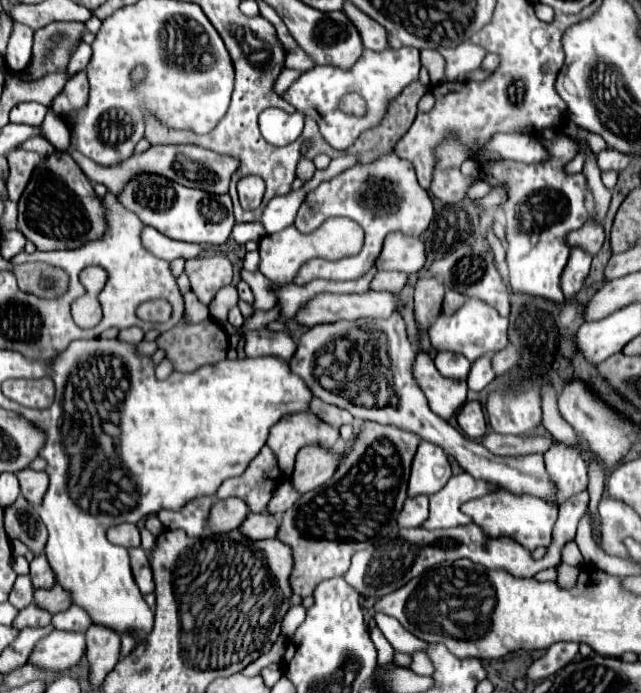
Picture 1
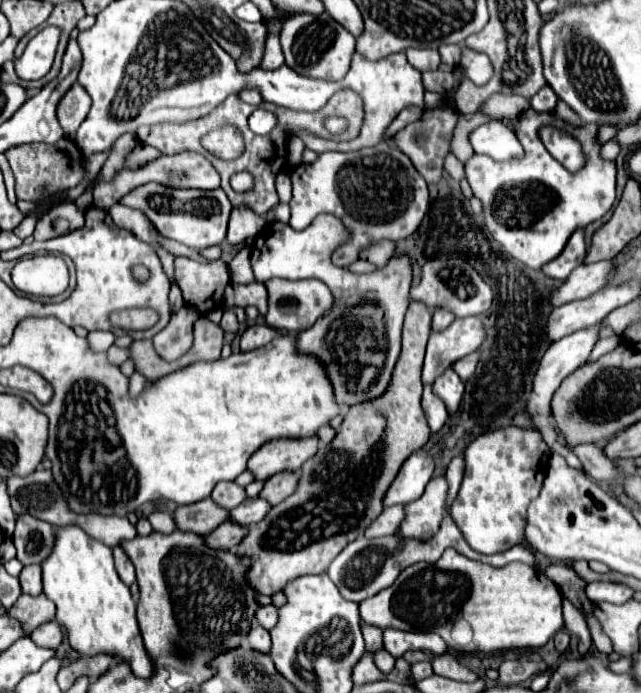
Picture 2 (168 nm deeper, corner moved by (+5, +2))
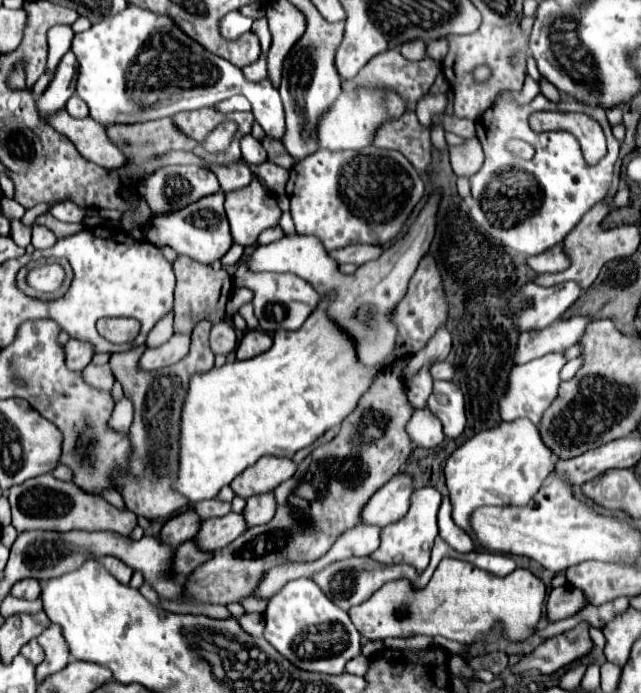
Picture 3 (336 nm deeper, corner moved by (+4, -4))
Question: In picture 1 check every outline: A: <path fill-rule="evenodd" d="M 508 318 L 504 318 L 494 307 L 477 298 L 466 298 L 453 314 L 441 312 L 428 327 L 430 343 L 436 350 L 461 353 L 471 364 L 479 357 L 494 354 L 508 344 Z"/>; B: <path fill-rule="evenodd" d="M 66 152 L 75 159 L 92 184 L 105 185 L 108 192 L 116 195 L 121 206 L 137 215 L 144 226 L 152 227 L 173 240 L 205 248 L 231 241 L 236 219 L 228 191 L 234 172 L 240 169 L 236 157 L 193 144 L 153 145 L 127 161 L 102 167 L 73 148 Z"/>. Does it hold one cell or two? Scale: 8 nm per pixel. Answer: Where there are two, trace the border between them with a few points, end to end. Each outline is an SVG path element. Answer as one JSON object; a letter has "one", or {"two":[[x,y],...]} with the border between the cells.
{"A":"one","B":{"two":[[227,194],[185,186],[161,174],[144,171],[134,176],[116,196]]}}

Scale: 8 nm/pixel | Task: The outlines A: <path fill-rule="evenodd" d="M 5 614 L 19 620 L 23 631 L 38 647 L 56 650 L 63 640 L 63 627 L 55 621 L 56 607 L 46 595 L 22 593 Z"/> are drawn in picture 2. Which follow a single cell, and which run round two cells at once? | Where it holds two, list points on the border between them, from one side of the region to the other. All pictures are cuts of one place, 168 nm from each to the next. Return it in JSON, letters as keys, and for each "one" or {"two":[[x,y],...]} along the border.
{"A":{"two":[[54,620],[41,623],[28,635]]}}

